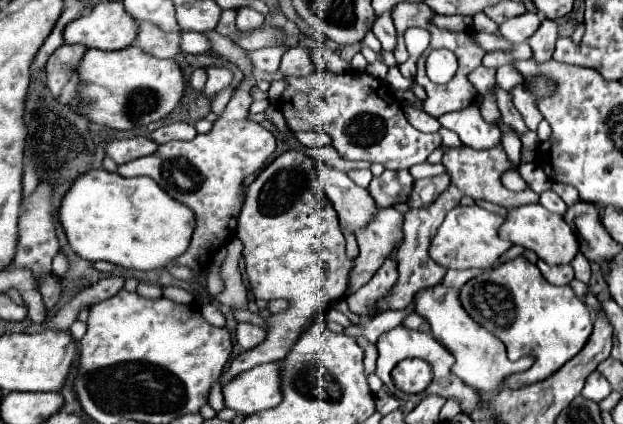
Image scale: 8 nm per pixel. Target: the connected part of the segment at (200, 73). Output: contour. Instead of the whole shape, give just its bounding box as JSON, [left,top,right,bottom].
[190,68,206,90]

